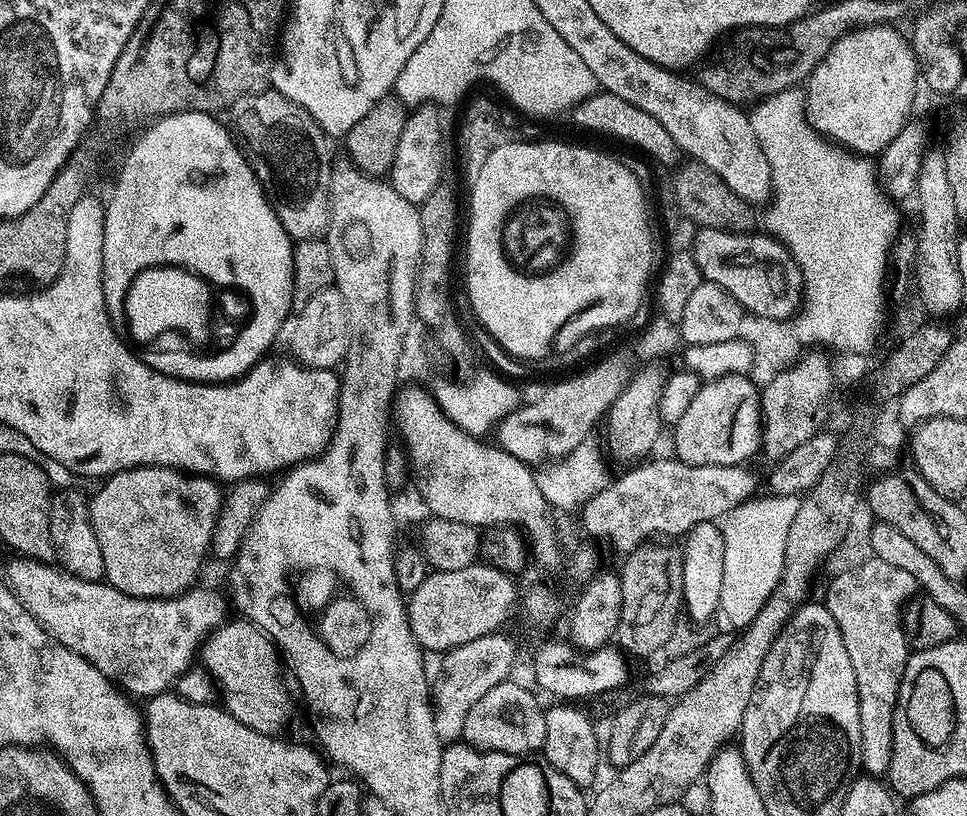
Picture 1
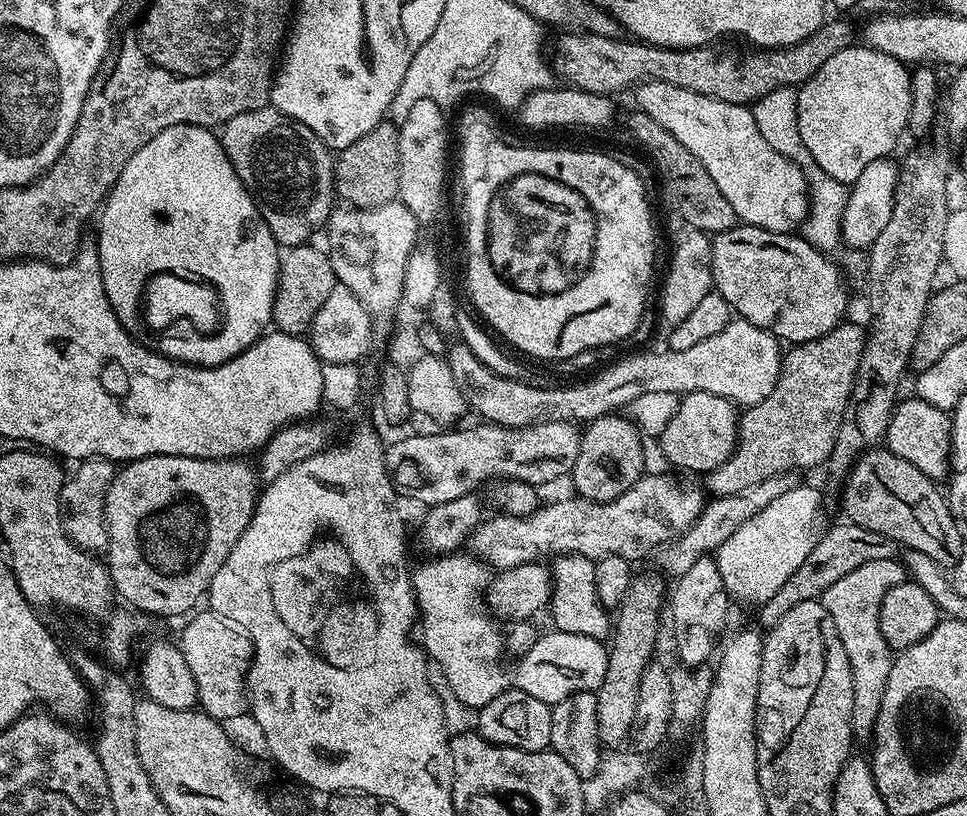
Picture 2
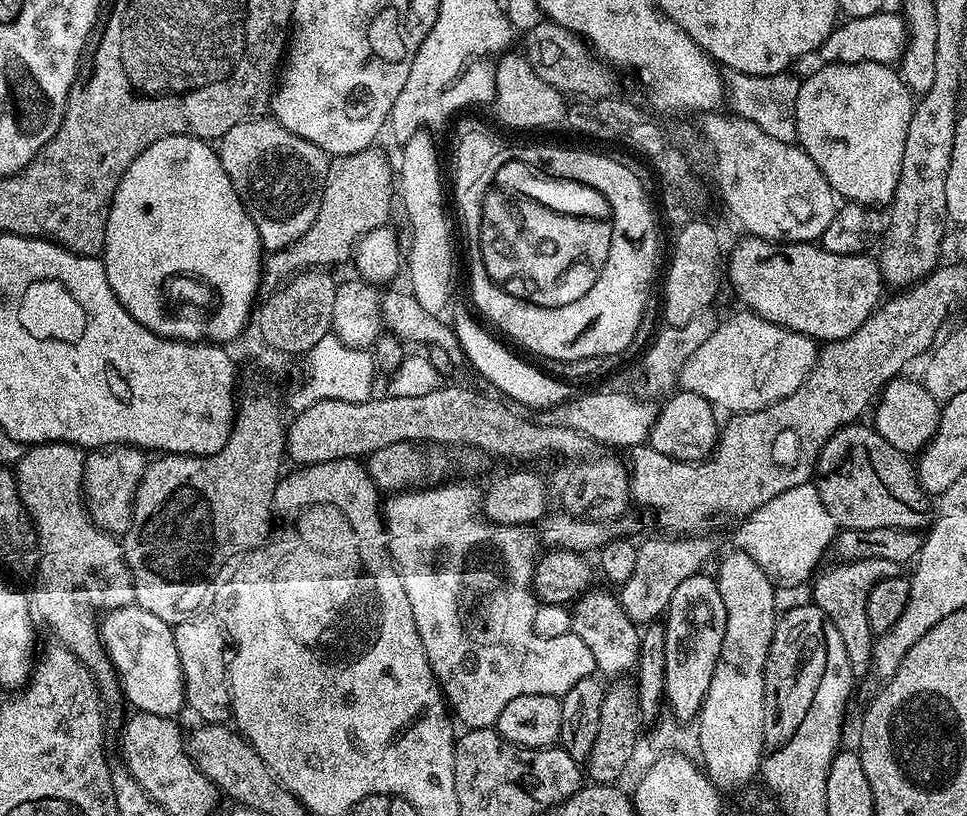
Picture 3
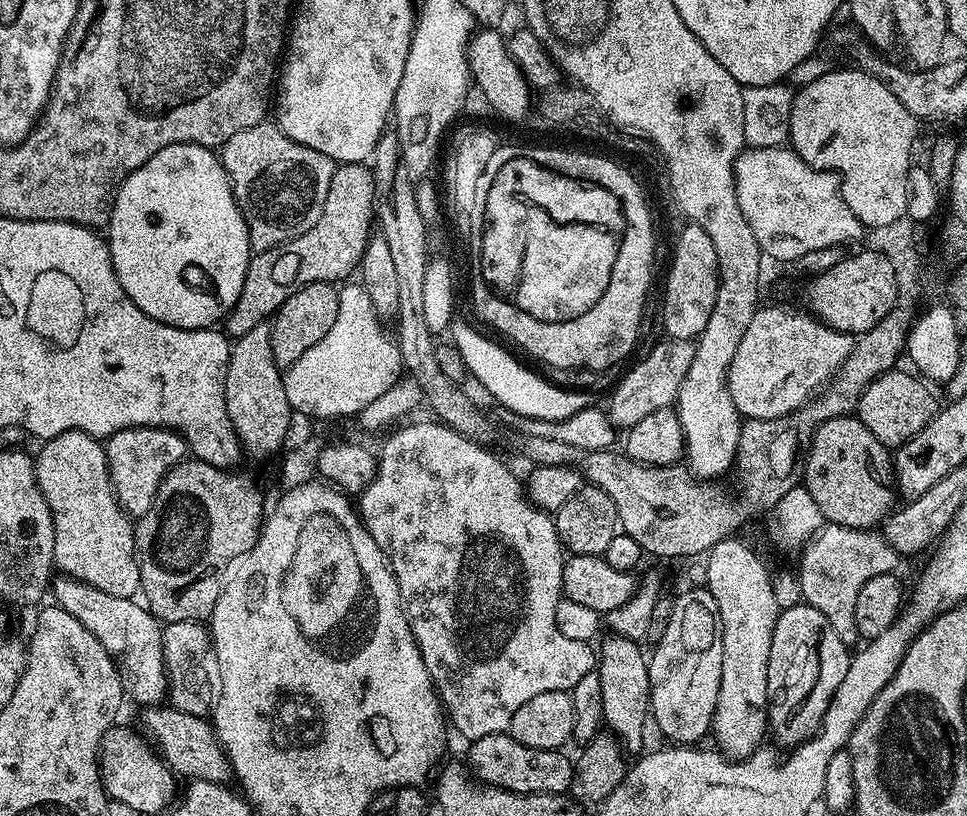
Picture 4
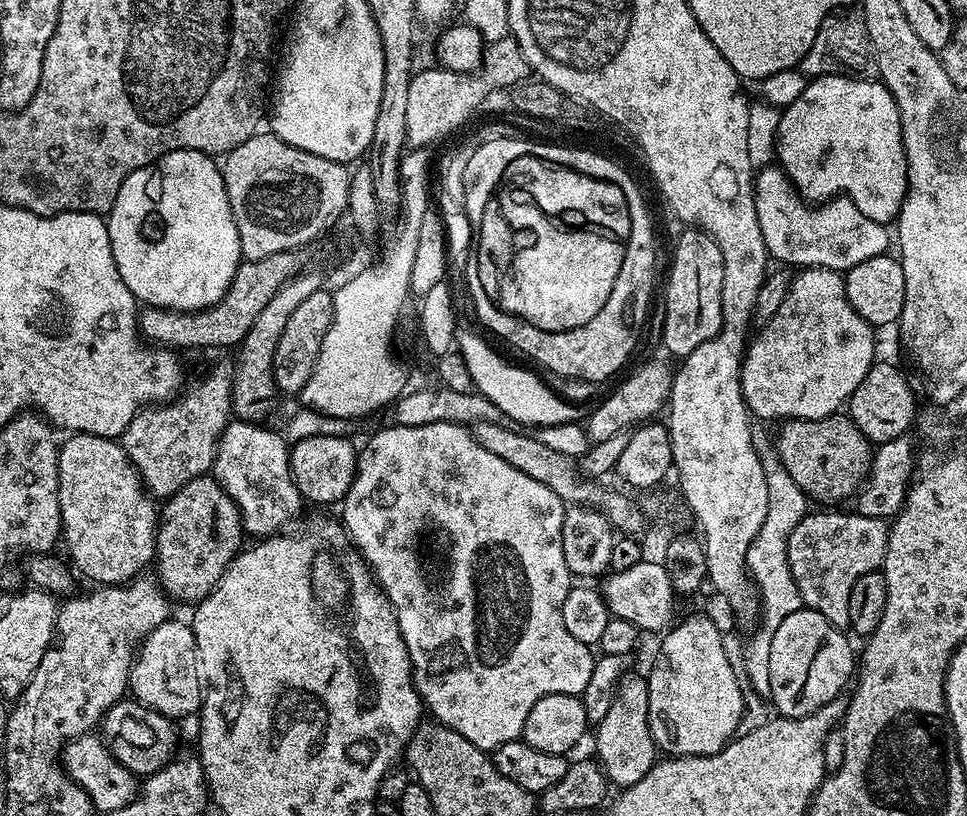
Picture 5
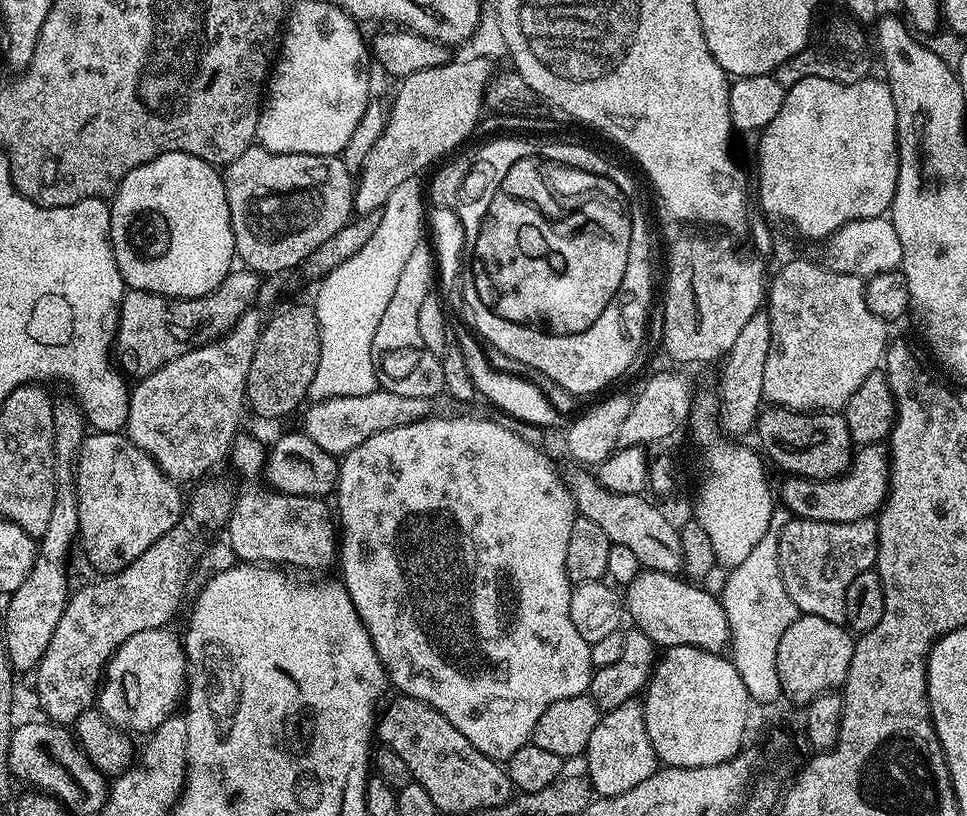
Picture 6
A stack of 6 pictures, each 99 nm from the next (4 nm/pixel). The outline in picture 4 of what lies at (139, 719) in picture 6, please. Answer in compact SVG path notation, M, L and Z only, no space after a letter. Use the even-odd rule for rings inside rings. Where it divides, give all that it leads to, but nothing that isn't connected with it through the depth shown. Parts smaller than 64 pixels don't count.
M199 620L174 622L164 628L164 665L168 671L168 696L171 707L186 714L207 717L220 690L218 662L212 649L211 631Z

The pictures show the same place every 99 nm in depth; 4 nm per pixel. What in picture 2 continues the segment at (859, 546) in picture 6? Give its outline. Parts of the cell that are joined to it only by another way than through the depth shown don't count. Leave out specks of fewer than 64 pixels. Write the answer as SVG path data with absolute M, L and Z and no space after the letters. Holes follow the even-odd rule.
M899 559L865 562L834 582L822 597L824 609L832 616L834 630L838 630L838 638L842 638L846 658L850 658L850 674L854 682L852 734L857 741L871 741L872 733L876 730L882 694L886 690L894 659L893 648L887 644L879 629L878 614L882 598L886 596L886 590L890 590L890 586L900 584L905 579L906 569Z

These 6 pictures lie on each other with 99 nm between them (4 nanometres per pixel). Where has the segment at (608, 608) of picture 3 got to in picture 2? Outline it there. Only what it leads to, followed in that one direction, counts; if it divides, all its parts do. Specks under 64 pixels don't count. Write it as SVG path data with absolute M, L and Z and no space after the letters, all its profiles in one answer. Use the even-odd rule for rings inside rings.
M560 554L551 561L552 595L550 597L550 613L555 631L566 634L582 634L595 640L603 641L614 627L613 617L609 609L598 598L598 586L594 582L596 561L589 556L578 554Z

